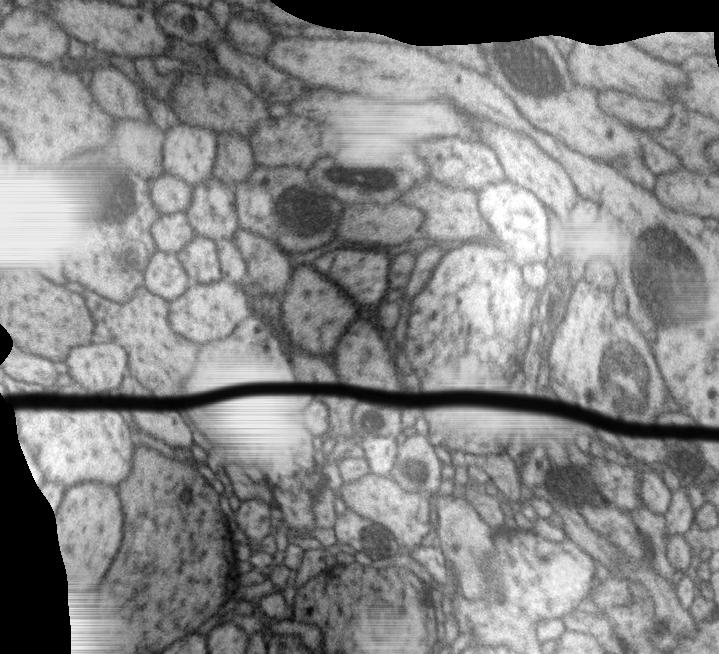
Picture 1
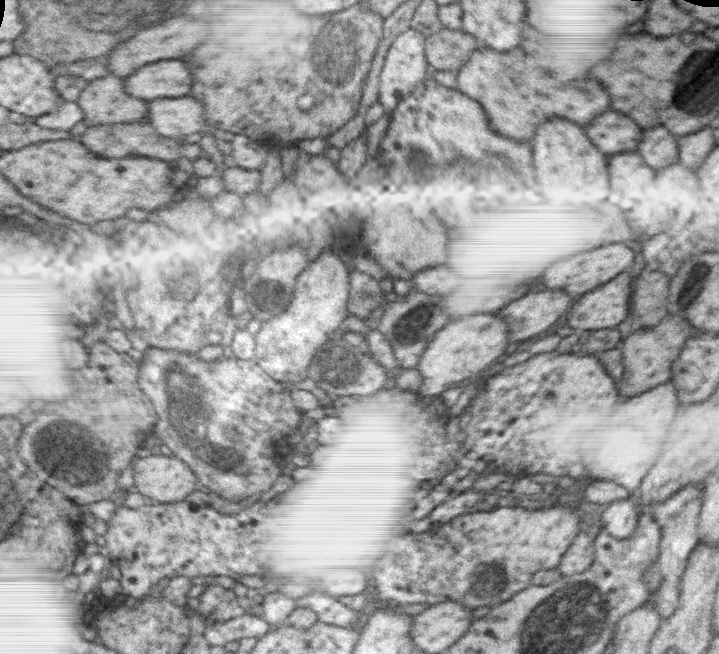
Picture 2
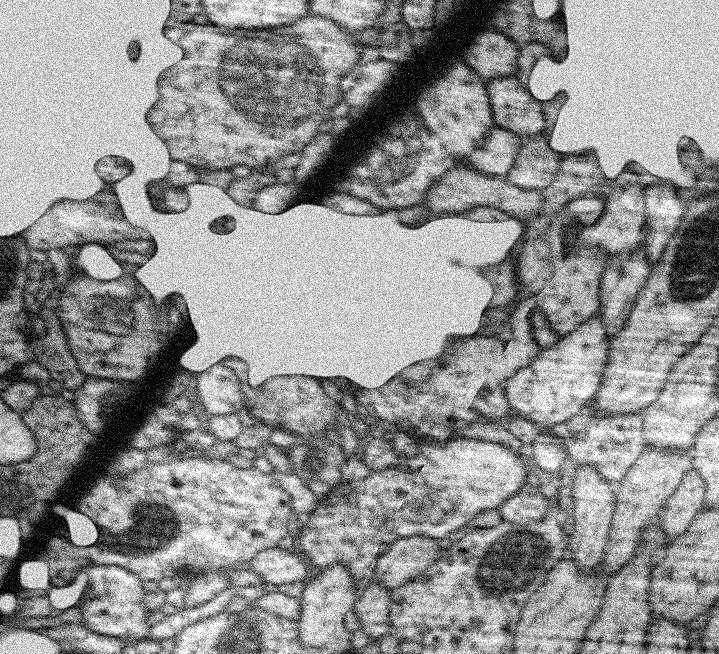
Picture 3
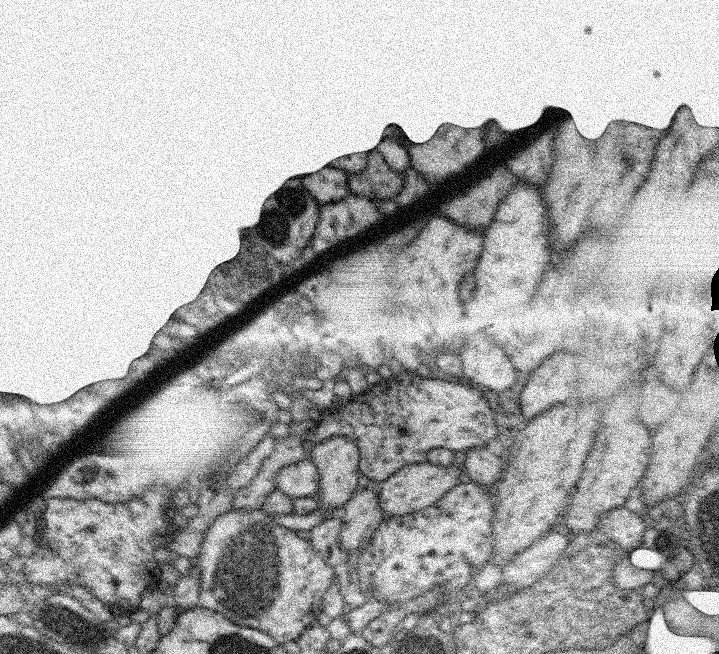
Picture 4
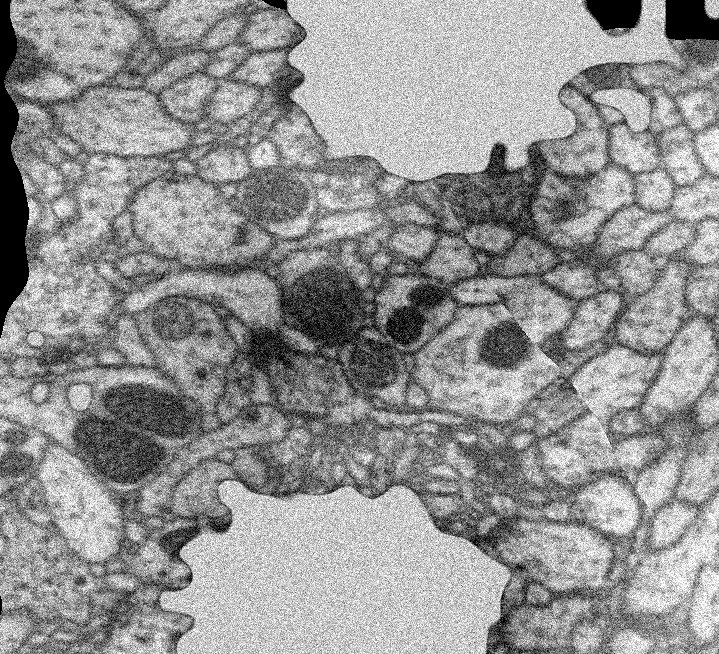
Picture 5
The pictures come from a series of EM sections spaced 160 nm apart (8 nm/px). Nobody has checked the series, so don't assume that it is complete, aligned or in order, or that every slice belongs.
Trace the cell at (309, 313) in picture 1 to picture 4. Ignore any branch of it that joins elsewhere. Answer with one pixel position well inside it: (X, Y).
(452, 151)

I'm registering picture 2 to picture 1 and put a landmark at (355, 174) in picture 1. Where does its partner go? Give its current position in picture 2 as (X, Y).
(702, 299)

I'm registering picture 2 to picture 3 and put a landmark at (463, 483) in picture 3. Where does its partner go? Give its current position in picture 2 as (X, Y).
(529, 542)

